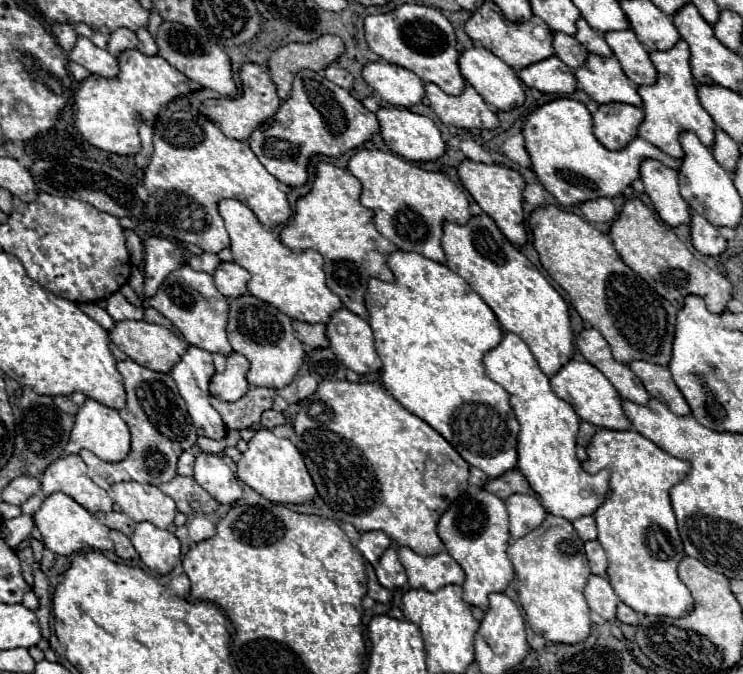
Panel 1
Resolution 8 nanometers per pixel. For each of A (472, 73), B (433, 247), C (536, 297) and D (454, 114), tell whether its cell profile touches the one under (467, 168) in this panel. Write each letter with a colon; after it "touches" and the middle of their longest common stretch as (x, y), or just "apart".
A: apart
B: touches (465, 191)
C: touches (501, 230)
D: apart

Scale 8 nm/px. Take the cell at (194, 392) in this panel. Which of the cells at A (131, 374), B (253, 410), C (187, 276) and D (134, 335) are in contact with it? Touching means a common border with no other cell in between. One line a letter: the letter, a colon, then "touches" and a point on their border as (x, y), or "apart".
A: touches (185, 404)
B: touches (217, 412)
C: touches (201, 349)
D: touches (179, 359)

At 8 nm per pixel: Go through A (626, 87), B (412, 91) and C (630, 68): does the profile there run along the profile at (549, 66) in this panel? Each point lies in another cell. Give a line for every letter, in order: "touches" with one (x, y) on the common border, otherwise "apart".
A: touches (575, 79)
B: apart
C: apart

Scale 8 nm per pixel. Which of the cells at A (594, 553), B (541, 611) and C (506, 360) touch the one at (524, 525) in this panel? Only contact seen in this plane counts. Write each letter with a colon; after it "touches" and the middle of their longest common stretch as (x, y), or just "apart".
A: apart
B: touches (532, 529)
C: touches (541, 503)

